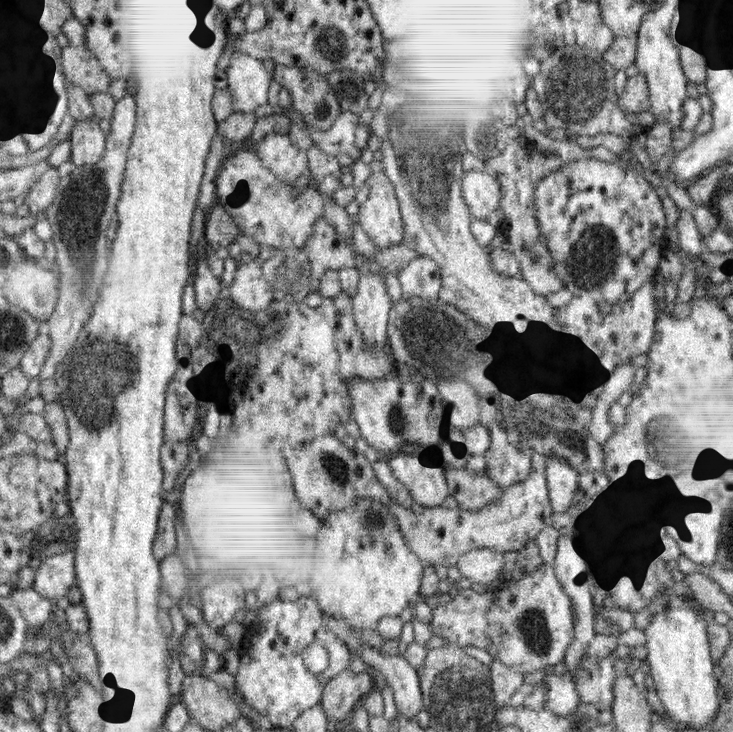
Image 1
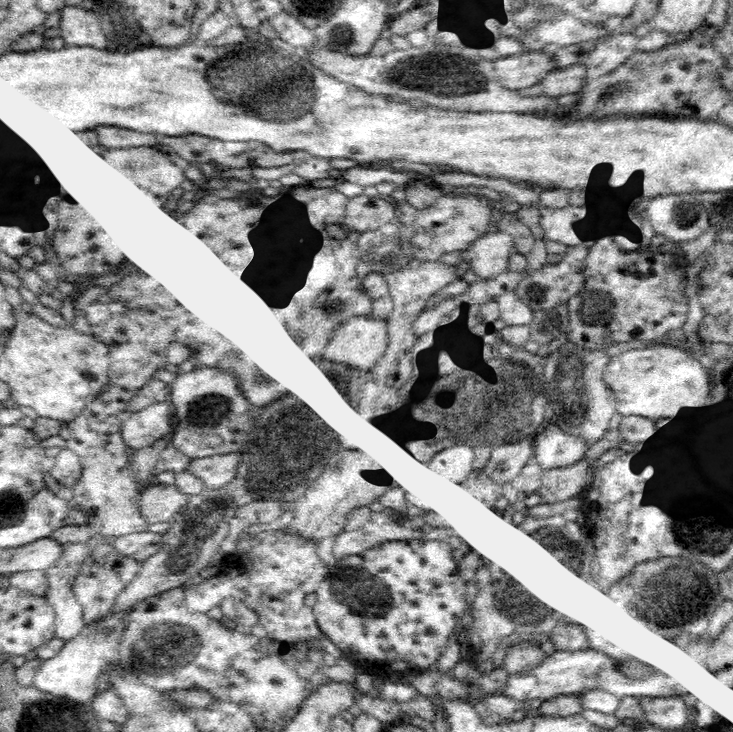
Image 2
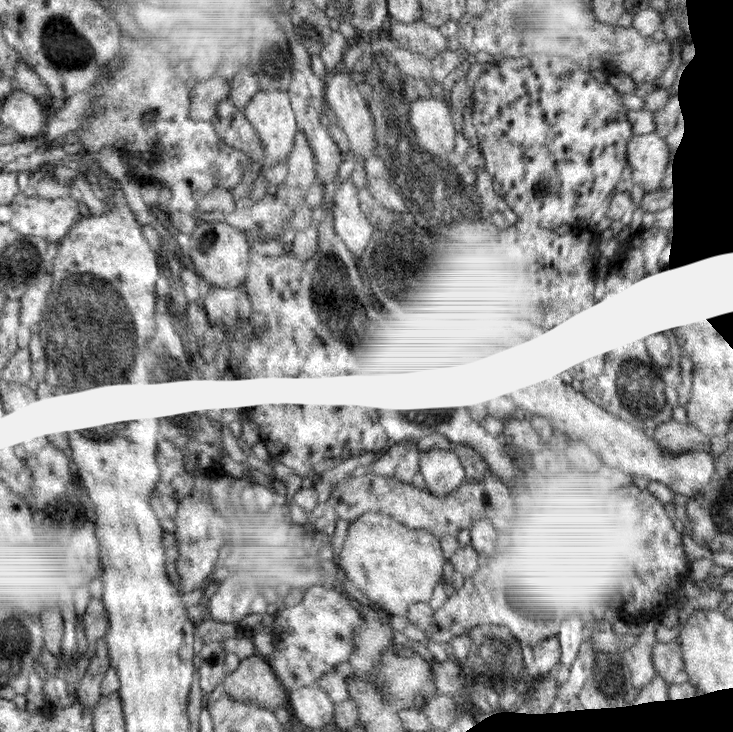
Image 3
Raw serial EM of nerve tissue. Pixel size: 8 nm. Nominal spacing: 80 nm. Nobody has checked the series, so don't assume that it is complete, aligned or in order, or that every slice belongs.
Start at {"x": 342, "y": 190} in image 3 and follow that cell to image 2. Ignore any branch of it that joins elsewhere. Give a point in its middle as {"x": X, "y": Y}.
{"x": 362, "y": 343}

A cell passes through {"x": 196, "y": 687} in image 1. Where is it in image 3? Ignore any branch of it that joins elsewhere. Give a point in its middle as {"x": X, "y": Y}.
{"x": 253, "y": 680}

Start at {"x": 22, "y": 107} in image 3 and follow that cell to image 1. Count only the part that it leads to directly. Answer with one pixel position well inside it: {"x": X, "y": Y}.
{"x": 89, "y": 141}

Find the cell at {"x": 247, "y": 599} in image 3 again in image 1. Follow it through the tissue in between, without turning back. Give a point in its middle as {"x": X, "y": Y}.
{"x": 219, "y": 602}

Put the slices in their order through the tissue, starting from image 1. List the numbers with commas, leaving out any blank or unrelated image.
1, 2, 3

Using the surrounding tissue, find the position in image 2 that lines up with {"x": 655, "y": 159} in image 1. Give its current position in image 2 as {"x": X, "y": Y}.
{"x": 453, "y": 669}

